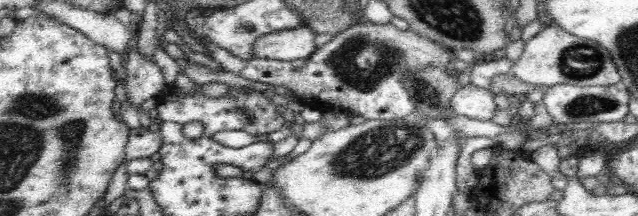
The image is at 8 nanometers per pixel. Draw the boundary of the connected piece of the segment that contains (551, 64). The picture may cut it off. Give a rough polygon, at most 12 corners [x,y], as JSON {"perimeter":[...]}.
{"perimeter":[[555,24],[524,43],[509,72],[545,89],[610,86],[615,62]]}

